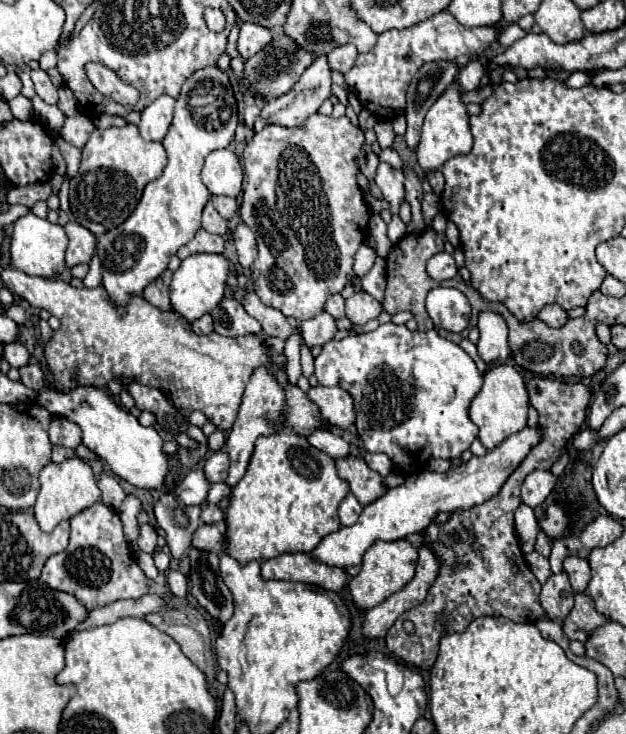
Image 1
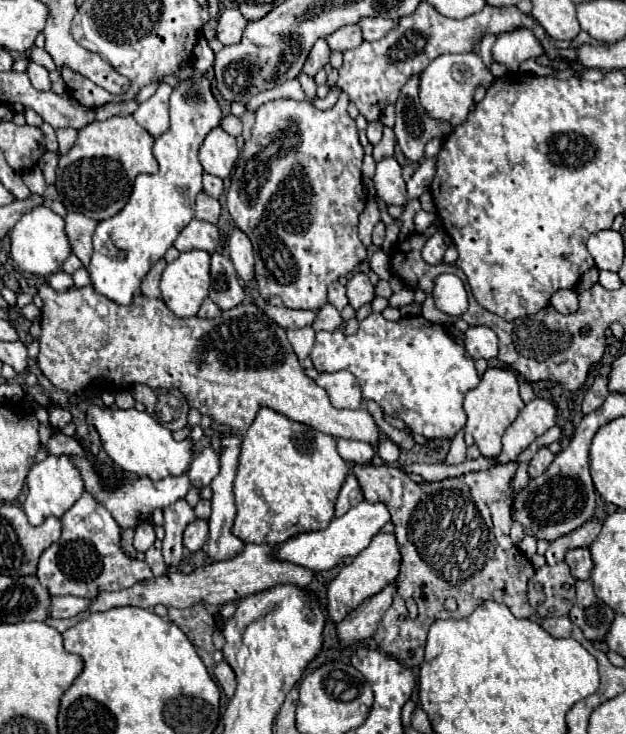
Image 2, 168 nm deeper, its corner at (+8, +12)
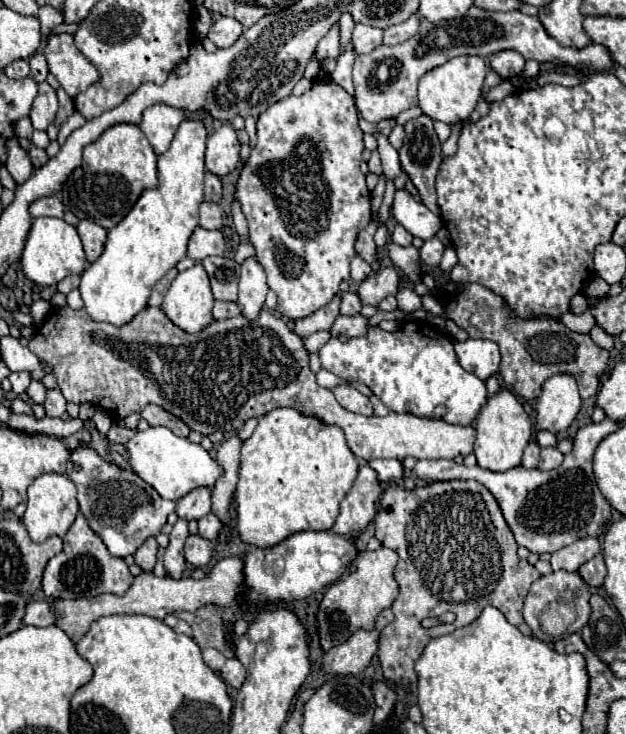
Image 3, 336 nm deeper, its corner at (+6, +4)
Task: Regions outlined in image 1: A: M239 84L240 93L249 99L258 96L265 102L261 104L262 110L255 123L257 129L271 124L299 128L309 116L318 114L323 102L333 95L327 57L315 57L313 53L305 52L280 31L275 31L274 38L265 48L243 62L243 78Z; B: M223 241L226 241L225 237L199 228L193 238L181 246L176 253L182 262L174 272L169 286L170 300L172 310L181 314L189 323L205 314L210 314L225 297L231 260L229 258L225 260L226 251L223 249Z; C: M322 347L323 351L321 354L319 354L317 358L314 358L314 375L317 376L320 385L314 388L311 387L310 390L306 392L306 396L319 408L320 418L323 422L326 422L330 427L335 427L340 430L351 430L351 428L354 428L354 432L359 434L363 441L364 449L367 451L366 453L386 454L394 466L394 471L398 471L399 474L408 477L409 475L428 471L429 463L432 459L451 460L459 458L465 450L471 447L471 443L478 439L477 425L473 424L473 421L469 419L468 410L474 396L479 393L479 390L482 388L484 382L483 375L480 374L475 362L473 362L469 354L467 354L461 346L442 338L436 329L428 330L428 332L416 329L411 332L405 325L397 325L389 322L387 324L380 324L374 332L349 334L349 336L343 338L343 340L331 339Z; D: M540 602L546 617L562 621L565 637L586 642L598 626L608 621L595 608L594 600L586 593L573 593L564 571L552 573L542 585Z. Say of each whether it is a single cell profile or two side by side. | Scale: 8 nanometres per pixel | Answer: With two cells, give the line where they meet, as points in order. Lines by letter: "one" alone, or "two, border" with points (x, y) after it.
A: two, border (316, 57), (302, 71), (299, 78), (287, 91), (265, 102)
B: two, border (224, 254), (198, 252), (192, 253), (181, 260)
C: two, border (319, 385), (338, 385), (350, 395), (354, 414), (353, 427)
D: two, border (574, 593), (573, 604), (562, 621)

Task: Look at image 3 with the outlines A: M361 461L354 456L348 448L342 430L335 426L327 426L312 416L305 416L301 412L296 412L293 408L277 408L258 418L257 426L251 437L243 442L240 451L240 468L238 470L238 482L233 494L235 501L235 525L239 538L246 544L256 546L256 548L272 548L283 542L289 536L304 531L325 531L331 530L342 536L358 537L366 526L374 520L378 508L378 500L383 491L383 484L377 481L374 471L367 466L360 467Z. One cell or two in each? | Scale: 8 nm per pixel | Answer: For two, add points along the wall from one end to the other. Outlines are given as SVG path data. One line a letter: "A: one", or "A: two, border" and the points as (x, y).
A: two, border (359, 466), (352, 485), (338, 505), (338, 513), (331, 529)

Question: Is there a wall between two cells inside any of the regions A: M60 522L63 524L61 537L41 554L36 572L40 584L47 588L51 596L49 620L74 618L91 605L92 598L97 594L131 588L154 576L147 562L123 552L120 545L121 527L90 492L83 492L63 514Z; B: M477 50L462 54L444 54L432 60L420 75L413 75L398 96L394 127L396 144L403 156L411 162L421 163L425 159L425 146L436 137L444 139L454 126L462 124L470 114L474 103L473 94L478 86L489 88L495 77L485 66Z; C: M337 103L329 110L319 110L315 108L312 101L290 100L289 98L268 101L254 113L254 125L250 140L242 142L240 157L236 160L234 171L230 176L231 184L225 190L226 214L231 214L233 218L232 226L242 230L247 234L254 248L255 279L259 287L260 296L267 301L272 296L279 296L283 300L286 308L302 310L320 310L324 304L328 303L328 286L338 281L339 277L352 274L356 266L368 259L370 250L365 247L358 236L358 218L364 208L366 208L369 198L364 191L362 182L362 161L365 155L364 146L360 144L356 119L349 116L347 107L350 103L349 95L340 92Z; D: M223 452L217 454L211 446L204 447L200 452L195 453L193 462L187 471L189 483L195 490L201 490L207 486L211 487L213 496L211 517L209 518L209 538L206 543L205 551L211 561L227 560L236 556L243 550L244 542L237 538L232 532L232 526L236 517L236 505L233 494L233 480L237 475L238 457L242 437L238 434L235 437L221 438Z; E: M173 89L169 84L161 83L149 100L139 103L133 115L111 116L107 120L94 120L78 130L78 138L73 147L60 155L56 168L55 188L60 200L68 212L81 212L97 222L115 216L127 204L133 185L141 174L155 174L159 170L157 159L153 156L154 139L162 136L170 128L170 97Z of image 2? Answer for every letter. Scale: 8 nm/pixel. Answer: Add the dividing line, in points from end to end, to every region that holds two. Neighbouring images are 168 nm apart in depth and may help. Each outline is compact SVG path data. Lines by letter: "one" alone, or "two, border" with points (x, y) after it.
A: two, border (51, 596), (70, 594), (91, 599)
B: two, border (420, 75), (417, 93), (420, 105), (431, 116), (446, 120), (453, 127)
C: one
D: two, border (220, 455), (219, 470), (210, 482), (210, 485)
E: two, border (133, 115), (132, 117), (153, 139)

